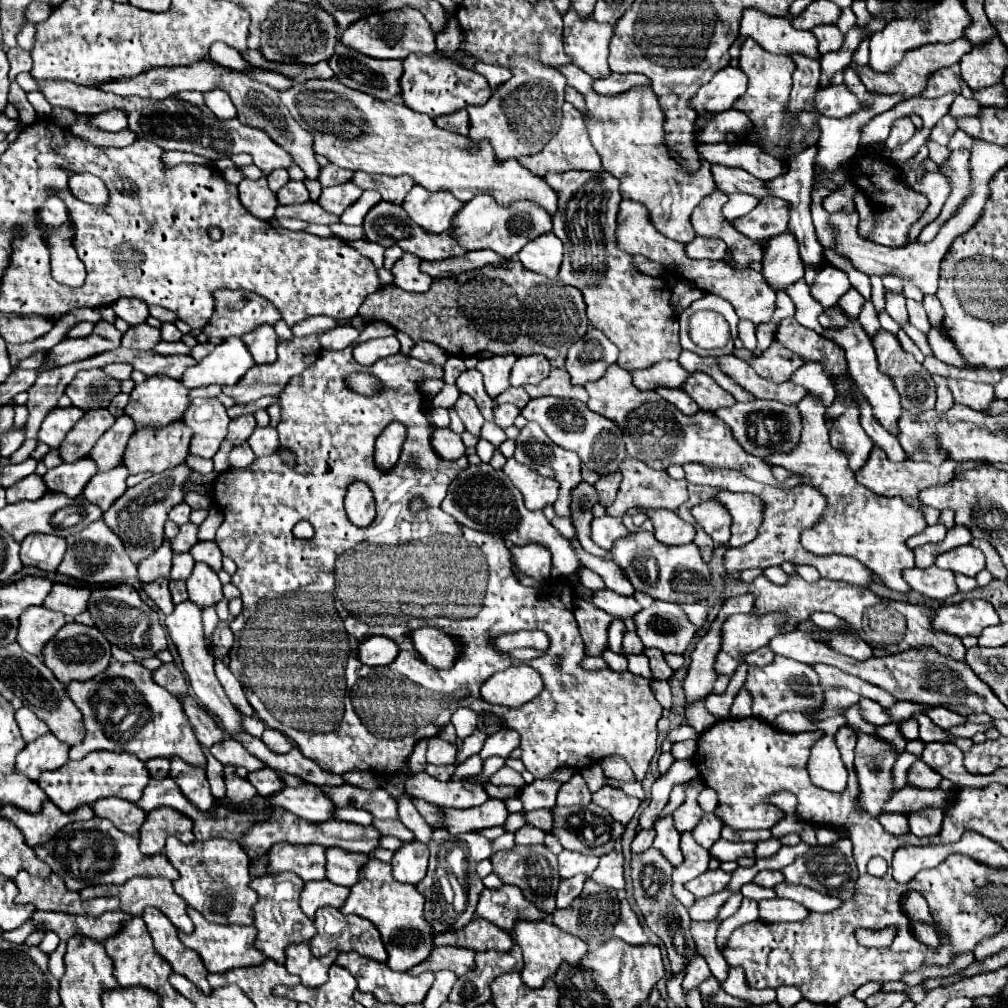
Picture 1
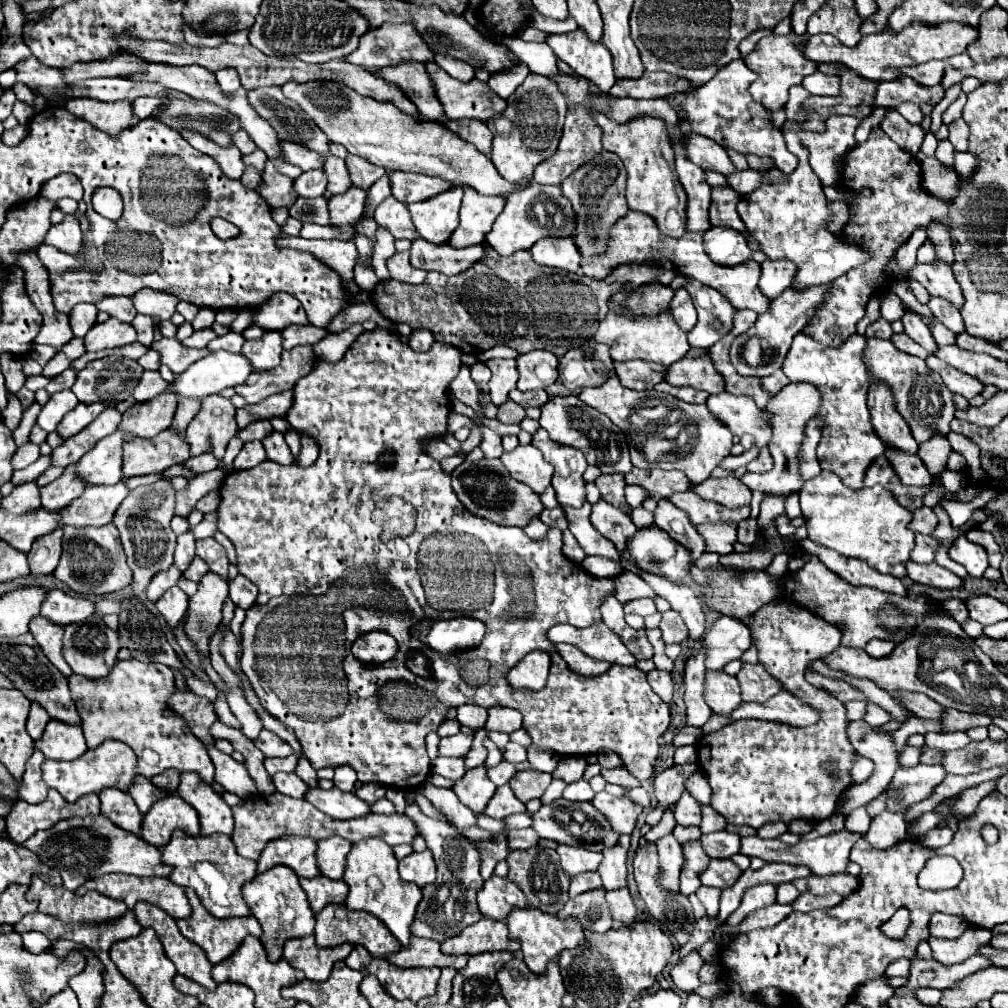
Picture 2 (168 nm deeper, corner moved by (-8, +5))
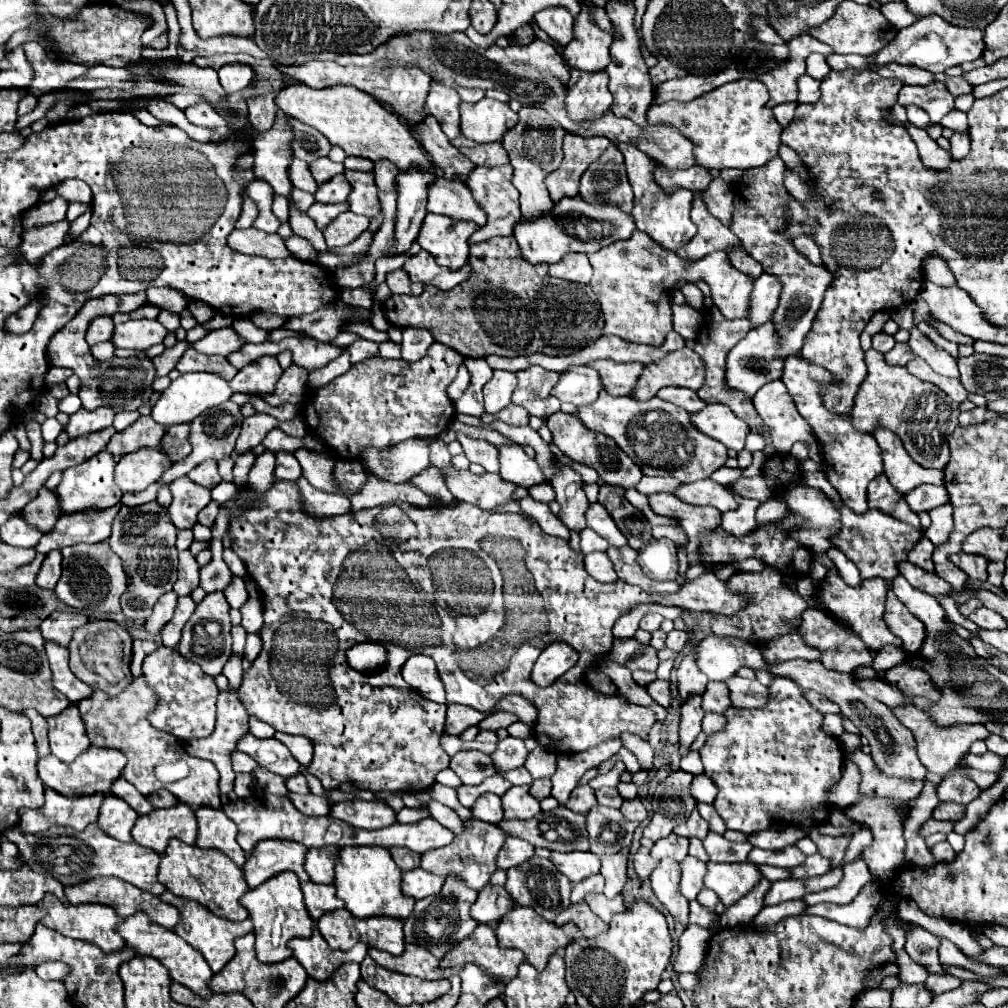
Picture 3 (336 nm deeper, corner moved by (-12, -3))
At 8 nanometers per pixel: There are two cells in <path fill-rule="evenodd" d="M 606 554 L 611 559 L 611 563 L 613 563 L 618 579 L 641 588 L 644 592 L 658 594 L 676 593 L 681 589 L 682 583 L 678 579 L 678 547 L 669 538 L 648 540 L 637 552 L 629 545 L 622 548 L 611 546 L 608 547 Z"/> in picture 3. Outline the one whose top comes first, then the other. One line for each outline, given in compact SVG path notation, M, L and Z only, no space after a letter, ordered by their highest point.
M669 538L651 539L637 551L637 561L642 572L657 581L678 579L678 547Z
M623 546L622 548L608 547L606 552L611 559L618 579L627 584L641 588L648 593L676 593L681 589L682 583L679 579L673 581L657 581L653 576L642 572L640 563L637 561L637 552L633 548Z

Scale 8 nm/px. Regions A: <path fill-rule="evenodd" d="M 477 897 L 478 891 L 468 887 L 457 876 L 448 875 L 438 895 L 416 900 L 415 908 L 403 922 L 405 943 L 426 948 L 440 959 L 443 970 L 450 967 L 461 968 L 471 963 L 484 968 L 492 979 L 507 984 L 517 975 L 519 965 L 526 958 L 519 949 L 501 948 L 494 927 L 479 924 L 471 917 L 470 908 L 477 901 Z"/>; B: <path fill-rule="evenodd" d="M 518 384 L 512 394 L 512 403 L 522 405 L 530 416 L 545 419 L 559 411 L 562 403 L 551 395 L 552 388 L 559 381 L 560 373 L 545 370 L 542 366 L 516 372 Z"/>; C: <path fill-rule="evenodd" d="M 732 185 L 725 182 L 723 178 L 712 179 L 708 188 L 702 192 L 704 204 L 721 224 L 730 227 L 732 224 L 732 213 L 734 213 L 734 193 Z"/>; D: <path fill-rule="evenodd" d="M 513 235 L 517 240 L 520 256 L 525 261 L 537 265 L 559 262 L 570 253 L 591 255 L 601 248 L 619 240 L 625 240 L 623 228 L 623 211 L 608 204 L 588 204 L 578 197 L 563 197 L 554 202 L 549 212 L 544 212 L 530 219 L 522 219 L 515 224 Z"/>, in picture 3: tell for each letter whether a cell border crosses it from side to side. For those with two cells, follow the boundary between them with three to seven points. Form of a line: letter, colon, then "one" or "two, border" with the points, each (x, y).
A: two, border (479, 924), (459, 941), (440, 959)
B: two, border (550, 395), (544, 398), (528, 400), (522, 405)
C: one
D: one

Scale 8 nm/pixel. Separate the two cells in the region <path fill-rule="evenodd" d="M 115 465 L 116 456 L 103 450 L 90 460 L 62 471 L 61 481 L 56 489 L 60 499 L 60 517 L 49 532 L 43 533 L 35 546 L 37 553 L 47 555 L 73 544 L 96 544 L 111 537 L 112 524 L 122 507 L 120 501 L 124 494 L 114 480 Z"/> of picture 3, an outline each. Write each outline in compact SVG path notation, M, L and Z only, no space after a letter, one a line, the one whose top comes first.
M103 450L90 460L62 471L61 481L56 489L60 499L60 515L73 514L88 508L110 508L120 503L124 493L114 480L115 465L116 456Z
M117 503L110 508L88 508L73 514L60 515L53 528L43 533L35 551L47 555L77 543L96 544L108 540L121 507L122 503Z

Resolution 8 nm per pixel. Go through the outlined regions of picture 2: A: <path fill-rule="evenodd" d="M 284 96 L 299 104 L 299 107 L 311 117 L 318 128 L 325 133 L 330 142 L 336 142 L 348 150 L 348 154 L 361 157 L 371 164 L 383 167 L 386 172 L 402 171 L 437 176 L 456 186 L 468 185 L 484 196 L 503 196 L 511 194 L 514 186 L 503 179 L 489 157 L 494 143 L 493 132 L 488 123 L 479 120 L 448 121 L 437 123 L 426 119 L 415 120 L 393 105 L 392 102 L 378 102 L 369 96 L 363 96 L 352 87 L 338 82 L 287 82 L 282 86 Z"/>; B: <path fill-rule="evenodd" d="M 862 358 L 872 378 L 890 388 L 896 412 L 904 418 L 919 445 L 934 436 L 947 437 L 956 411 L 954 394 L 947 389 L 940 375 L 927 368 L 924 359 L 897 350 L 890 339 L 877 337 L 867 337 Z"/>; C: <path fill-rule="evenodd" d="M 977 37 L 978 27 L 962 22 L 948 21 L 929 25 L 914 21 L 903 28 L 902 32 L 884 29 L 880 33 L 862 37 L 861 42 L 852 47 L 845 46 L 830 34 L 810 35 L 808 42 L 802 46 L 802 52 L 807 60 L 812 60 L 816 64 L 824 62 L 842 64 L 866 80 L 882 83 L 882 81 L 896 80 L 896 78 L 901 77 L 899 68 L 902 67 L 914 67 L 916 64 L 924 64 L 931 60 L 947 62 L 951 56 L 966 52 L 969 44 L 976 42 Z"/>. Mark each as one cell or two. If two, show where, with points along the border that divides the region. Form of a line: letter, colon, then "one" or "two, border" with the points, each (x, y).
A: two, border (445, 122), (460, 139), (470, 143), (477, 150), (488, 156)
B: one
C: one

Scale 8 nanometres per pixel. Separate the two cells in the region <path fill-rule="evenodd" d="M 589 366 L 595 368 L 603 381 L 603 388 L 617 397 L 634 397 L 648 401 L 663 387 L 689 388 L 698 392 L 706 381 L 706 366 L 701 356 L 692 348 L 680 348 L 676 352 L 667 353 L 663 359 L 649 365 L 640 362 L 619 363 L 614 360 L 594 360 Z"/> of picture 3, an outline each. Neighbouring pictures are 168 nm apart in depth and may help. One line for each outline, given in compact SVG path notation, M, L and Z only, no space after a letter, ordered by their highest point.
M680 348L646 365L636 385L634 398L648 401L663 387L689 388L698 392L706 381L706 366L692 348Z
M594 360L589 366L595 368L603 381L603 388L617 397L634 397L636 385L646 365L640 362L619 363L614 360Z

